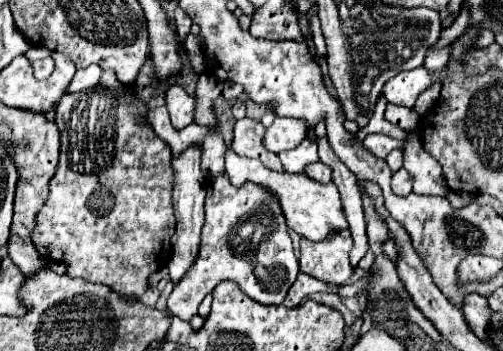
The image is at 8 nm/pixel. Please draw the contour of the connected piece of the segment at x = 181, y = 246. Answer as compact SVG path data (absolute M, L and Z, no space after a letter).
M189 147L181 157L173 159L173 169L175 169L175 189L173 189L173 209L175 209L175 217L177 217L177 229L175 235L171 239L171 259L169 259L169 277L173 283L177 283L187 269L191 267L197 251L199 251L199 233L201 233L201 225L203 225L203 201L205 201L205 179L199 167L199 159L201 159L201 149L199 147Z

